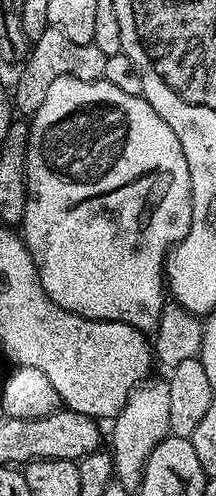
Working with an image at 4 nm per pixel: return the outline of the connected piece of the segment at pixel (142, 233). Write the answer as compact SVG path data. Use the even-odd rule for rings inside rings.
M60 76L60 80L55 80L48 87L44 104L40 104L38 111L29 119L29 124L30 139L26 157L28 204L24 208L20 233L38 270L40 284L44 284L44 292L48 292L50 299L60 304L60 308L76 316L105 322L123 322L143 332L154 332L168 306L168 287L164 277L167 257L170 251L184 240L192 224L192 188L188 176L188 160L184 160L184 148L180 148L176 132L172 132L172 128L164 124L164 120L148 105L145 98L128 96L128 92L120 92L116 84L108 84L104 80L93 82L72 76Z

